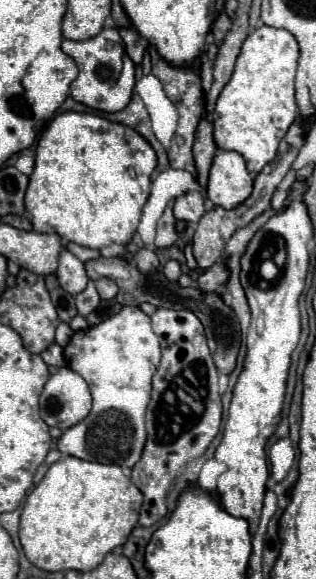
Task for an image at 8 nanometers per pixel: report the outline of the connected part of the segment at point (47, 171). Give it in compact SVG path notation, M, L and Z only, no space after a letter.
M61 113L51 121L37 143L35 169L29 177L29 187L24 197L25 215L31 219L33 231L57 233L61 239L89 249L103 249L113 243L127 245L139 225L141 209L150 193L151 173L155 165L155 151L131 127L107 121L105 117L93 113Z

